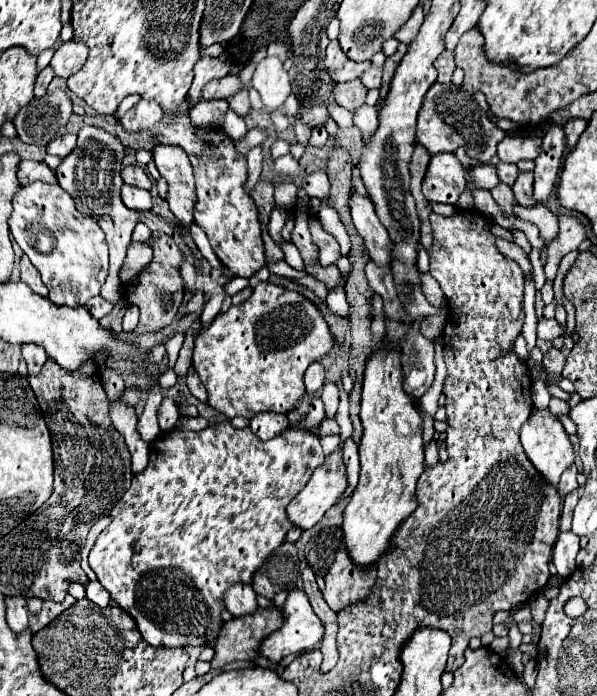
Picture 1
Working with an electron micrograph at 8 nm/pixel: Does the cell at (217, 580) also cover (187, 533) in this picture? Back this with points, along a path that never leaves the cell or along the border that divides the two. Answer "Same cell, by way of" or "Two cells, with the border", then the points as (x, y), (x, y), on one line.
Same cell, by way of (211, 567), (189, 563)

